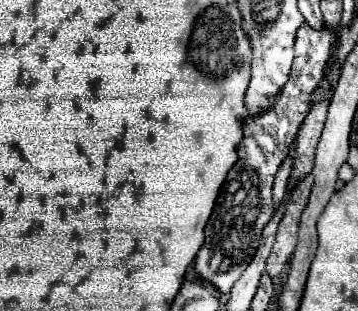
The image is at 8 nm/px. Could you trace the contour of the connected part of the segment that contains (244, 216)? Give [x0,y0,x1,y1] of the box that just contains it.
[195,22,335,294]

